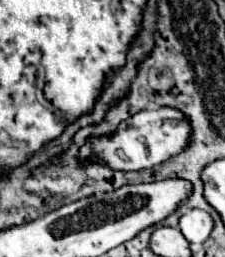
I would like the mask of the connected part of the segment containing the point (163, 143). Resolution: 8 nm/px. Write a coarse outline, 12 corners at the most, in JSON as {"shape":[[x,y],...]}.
{"shape":[[174,107],[140,111],[80,157],[138,171],[180,155],[190,119]]}

